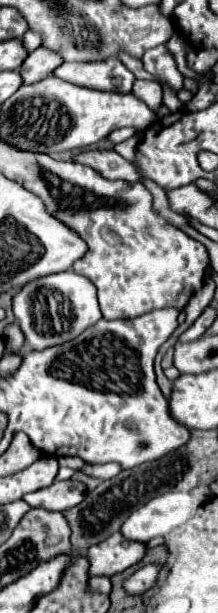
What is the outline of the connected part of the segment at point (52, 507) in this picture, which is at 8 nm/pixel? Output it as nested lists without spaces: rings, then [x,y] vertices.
[[[69,479],[69,481],[55,481],[53,485],[33,491],[23,497],[31,507],[41,507],[47,511],[65,511],[83,501],[85,485],[81,481]]]

